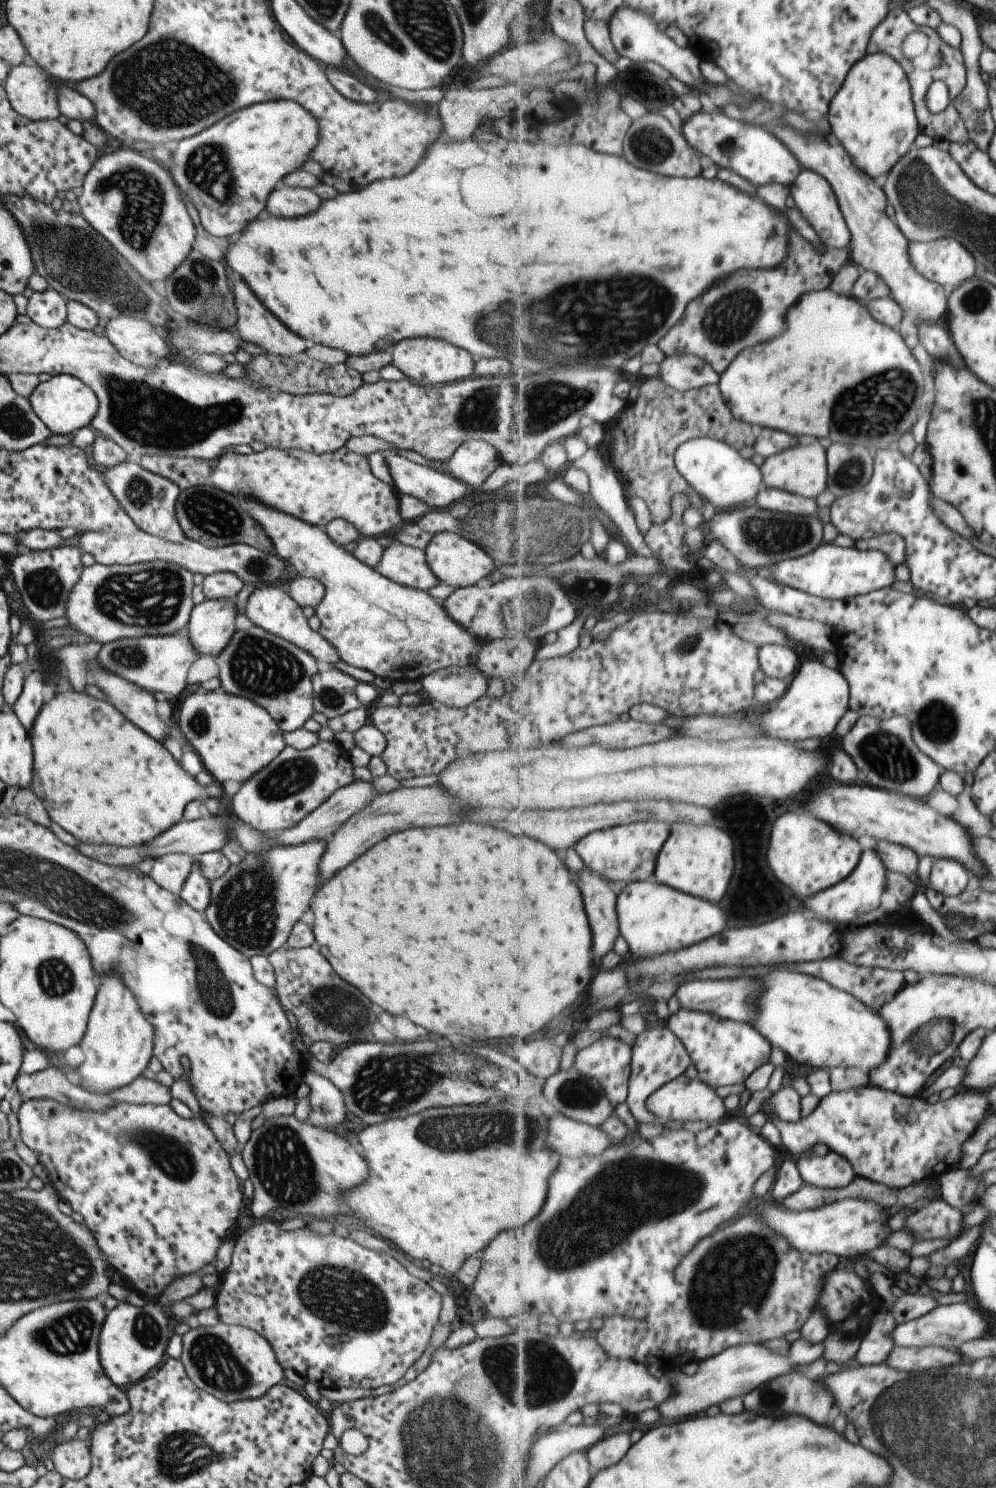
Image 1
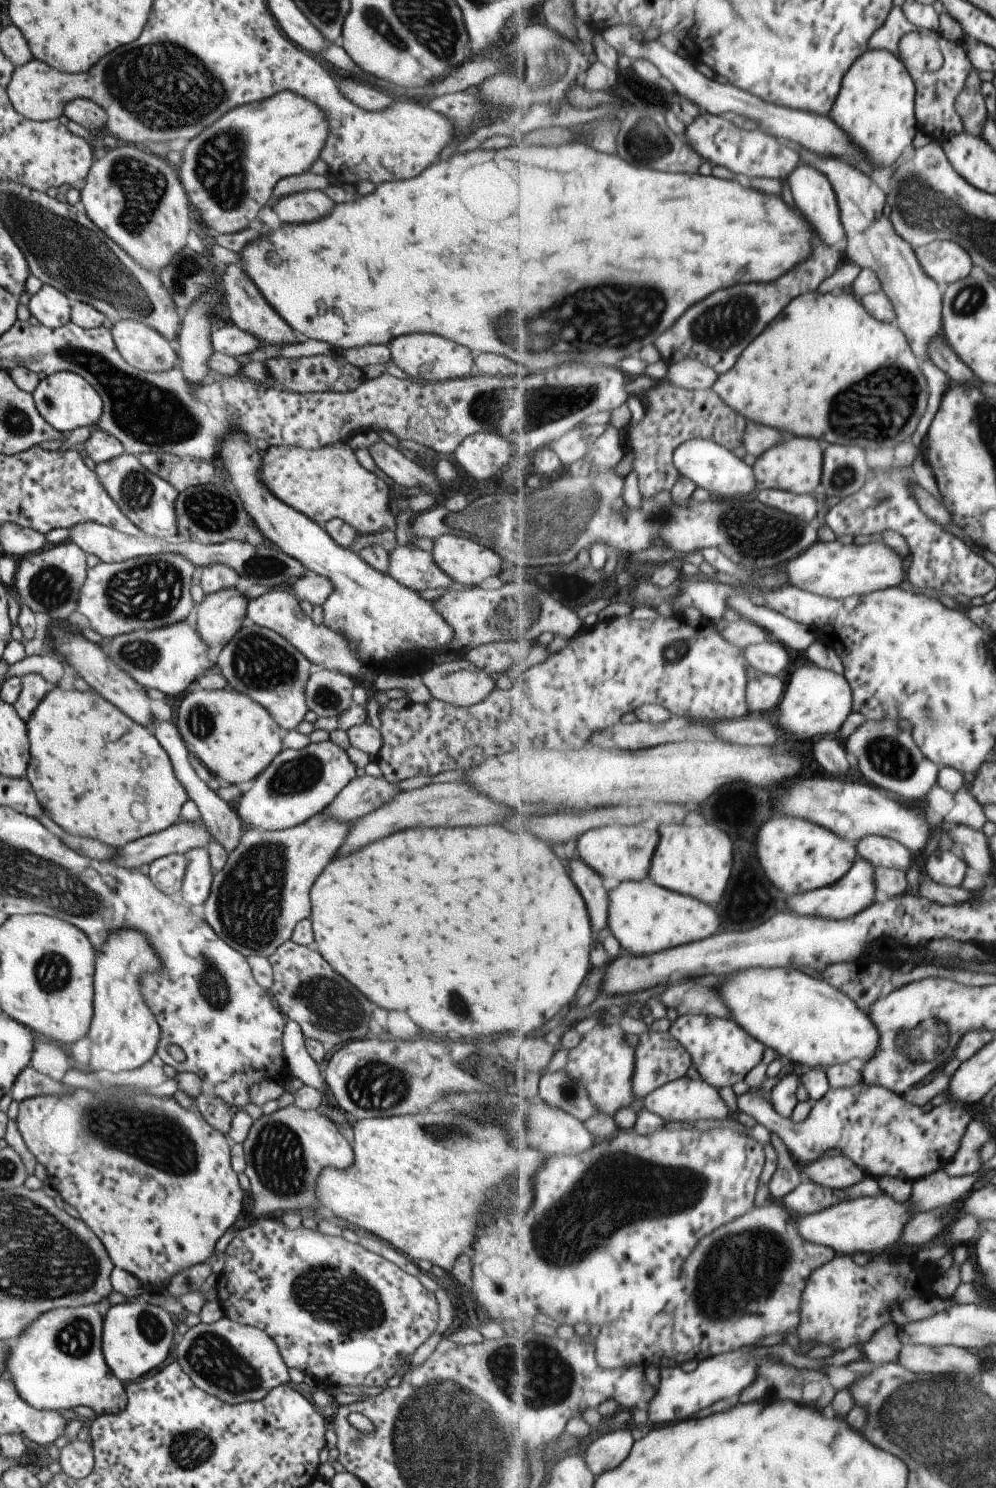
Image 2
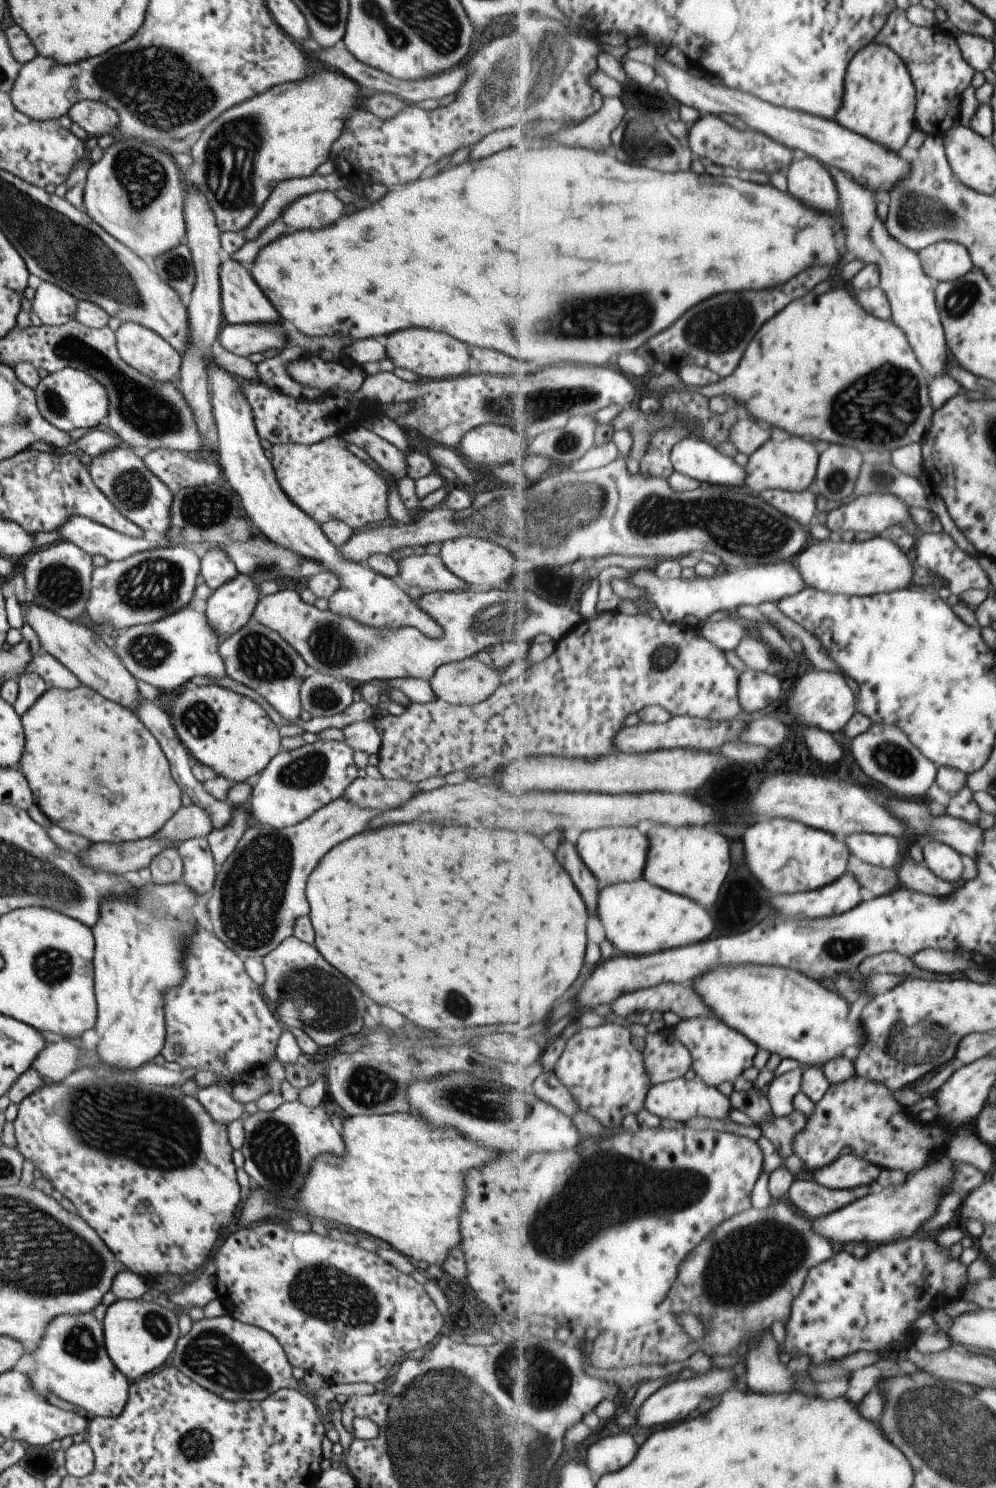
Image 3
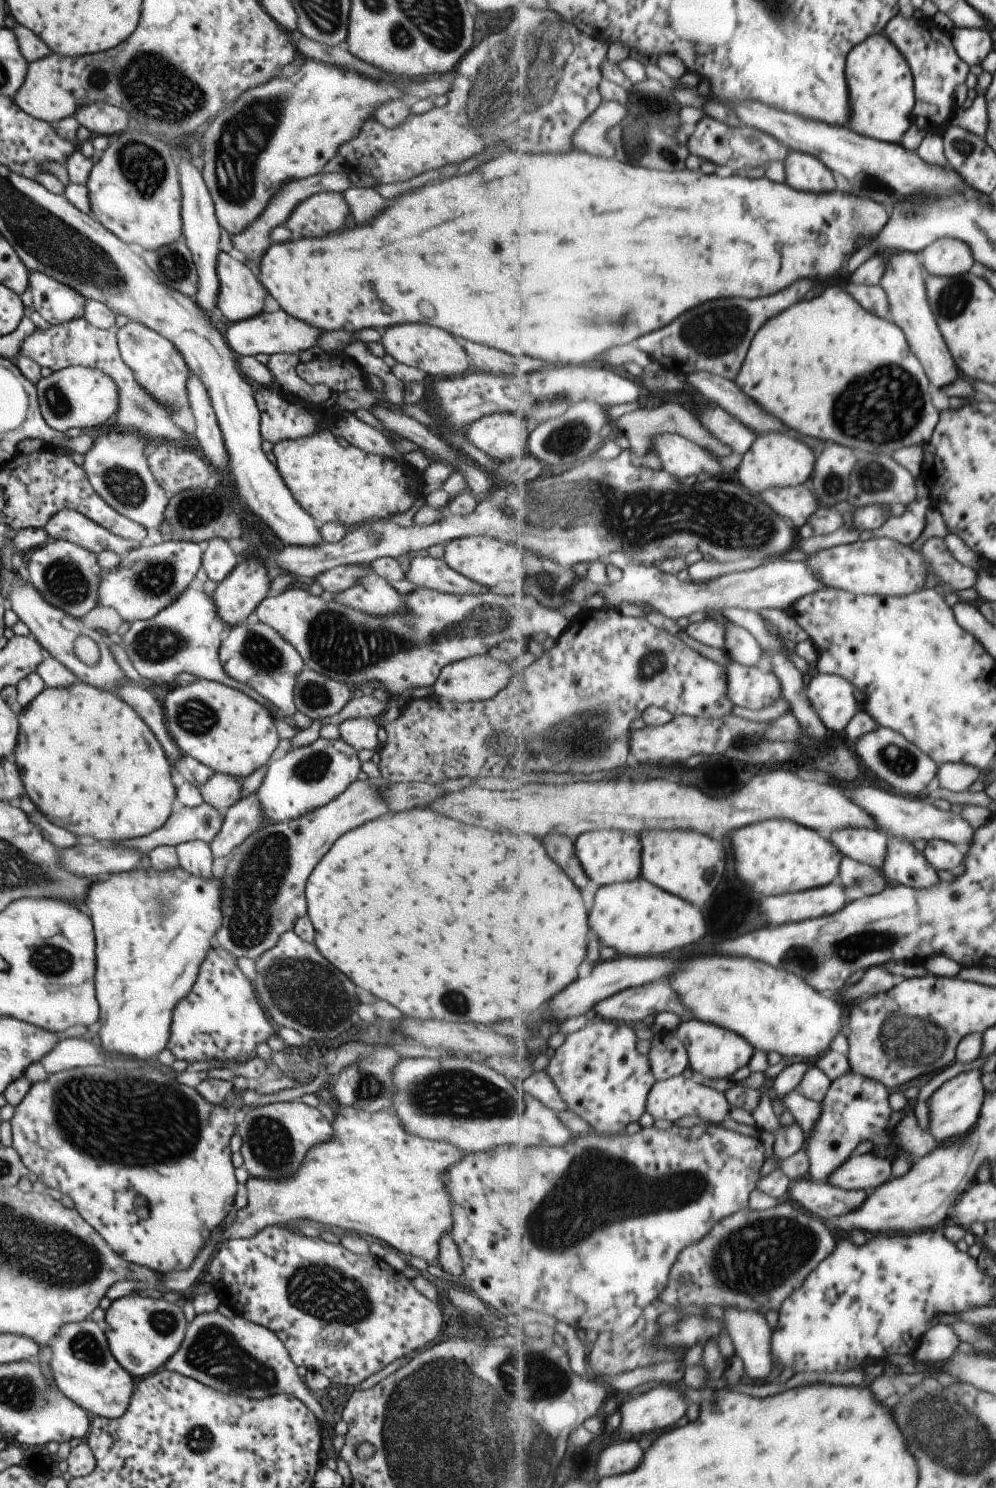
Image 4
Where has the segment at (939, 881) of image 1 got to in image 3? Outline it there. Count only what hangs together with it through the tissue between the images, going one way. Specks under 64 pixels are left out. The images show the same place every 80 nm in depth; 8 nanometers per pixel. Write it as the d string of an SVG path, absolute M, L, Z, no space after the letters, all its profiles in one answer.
M931 839L923 848L924 863L943 880L959 880L963 874L963 856L952 846Z

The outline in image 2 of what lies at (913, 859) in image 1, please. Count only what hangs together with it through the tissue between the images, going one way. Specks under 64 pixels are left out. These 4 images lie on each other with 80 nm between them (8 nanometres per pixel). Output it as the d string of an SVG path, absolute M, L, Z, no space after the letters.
M869 835L858 844L860 858L870 862L874 867L907 870L913 863L913 852L898 840Z

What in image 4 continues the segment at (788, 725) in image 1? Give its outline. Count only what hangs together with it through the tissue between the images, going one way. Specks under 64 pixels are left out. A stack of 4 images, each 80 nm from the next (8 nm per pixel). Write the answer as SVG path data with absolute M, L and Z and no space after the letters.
M819 672L817 676L811 679L808 684L808 694L815 710L818 710L821 720L825 723L828 730L843 732L847 725L853 720L854 716L862 707L859 707L859 701L855 700L855 685L841 675L832 675Z

